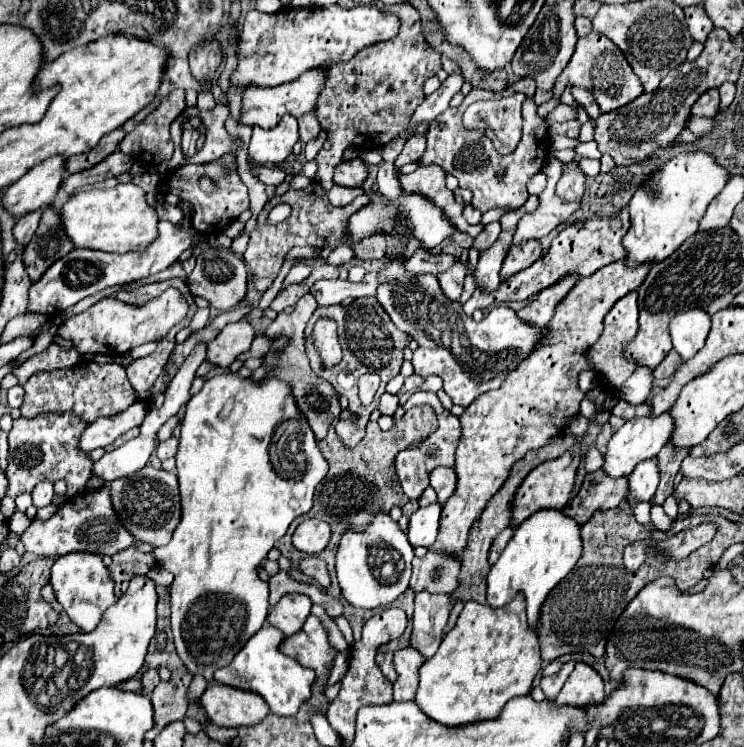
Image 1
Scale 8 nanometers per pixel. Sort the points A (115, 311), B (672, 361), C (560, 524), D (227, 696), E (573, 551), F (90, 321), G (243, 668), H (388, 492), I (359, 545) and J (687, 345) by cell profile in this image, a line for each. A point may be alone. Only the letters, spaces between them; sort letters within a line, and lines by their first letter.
A F
B
C E
D
G
H
I
J

